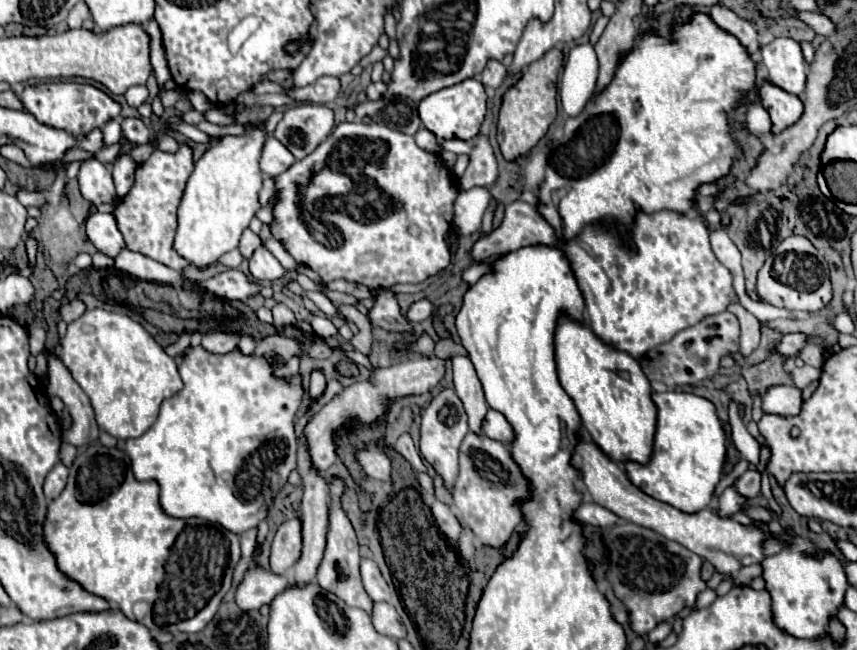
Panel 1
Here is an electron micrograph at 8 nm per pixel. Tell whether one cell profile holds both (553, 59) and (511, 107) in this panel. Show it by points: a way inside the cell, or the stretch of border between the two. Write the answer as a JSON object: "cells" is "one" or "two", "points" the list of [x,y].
{"cells":"one","points":[[534,84]]}

